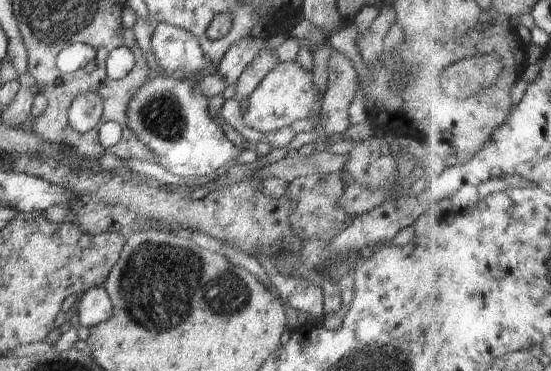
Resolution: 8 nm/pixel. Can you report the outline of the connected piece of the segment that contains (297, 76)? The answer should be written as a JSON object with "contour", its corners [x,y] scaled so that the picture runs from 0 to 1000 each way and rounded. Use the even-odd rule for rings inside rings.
{"contour":[[[506,164],[450,259],[441,332],[477,361],[528,342],[539,323],[579,313],[588,253],[574,235],[566,191],[550,186],[543,164]]]}

